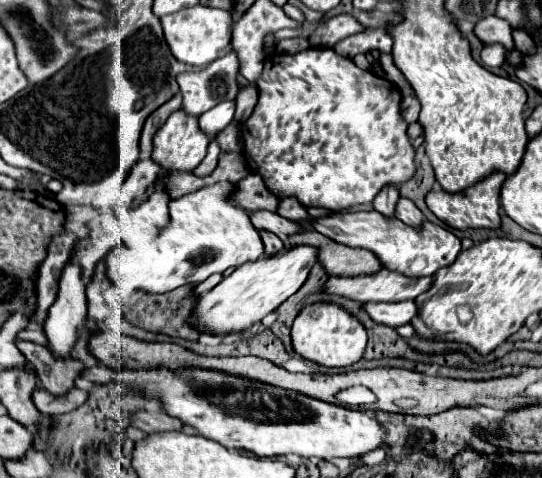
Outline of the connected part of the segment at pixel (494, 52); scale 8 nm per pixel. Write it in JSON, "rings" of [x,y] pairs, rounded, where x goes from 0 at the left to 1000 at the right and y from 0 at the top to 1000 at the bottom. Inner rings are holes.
{"rings":[[[897,92],[886,109],[893,138],[926,138],[930,134],[930,109],[934,100],[926,92]]]}

